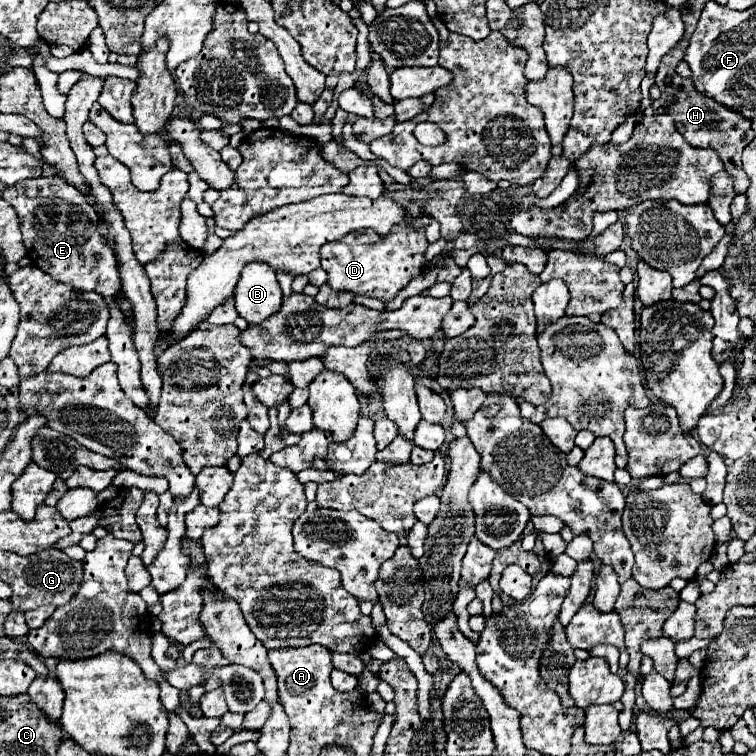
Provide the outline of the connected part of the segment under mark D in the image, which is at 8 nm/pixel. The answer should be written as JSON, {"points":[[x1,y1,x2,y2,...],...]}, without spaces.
{"points":[[407,185,401,191,387,191,393,201,399,201,405,209,407,219,393,227,387,235,375,235,369,229,347,233,343,239,325,243,321,247,321,267,327,271,329,279,327,285,335,287,335,291,349,291,353,295,363,297,375,297,383,303,397,297,397,293,407,287,407,283,415,277,419,277,425,267,425,251,429,247,429,241,425,237,423,227,413,227,413,221,417,221,423,215,423,203,417,203,413,197,421,191,421,187]]}

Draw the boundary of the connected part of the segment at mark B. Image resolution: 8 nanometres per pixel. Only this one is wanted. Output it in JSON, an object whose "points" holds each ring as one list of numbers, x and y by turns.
{"points":[[249,263,243,267,235,287,235,307,247,323,263,323,279,311,281,303,281,287,271,267,263,263]]}

